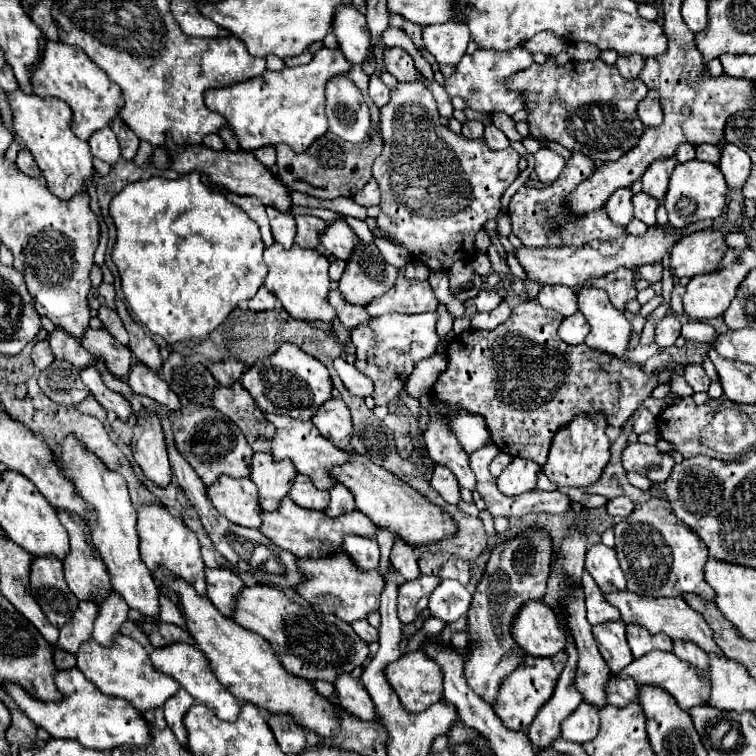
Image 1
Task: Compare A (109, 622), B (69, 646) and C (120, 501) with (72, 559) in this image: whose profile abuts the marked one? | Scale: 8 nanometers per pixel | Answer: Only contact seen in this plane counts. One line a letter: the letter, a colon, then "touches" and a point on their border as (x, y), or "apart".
A: touches (105, 599)
B: touches (89, 600)
C: touches (101, 558)

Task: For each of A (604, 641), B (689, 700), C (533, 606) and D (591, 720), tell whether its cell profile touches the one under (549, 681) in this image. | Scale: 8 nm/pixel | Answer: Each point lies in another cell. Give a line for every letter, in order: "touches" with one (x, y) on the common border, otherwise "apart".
A: apart
B: apart
C: touches (546, 657)
D: apart

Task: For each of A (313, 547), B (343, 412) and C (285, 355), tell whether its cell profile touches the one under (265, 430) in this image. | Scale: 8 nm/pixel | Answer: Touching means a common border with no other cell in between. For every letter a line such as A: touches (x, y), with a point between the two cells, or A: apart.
A: apart
B: apart
C: touches (252, 397)

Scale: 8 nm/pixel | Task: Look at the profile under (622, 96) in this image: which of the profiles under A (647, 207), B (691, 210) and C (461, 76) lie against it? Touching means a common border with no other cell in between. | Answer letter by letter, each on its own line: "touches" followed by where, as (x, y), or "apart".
A: apart
B: apart
C: touches (516, 90)

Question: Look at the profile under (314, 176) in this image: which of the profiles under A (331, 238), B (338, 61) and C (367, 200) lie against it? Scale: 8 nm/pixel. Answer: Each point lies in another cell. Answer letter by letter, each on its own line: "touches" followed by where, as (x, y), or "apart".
A: apart
B: touches (305, 149)
C: touches (362, 187)

